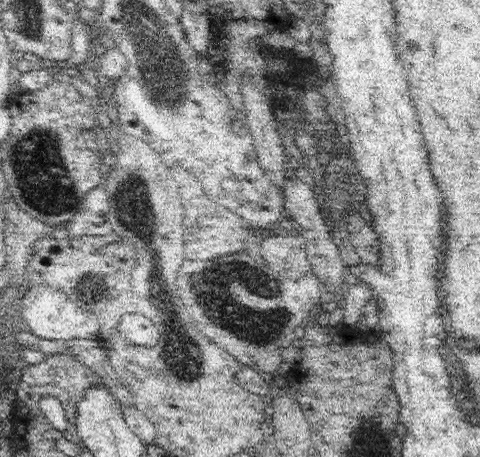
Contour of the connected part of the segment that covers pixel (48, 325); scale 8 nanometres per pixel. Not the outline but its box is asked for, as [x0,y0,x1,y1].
[20,286,100,341]

